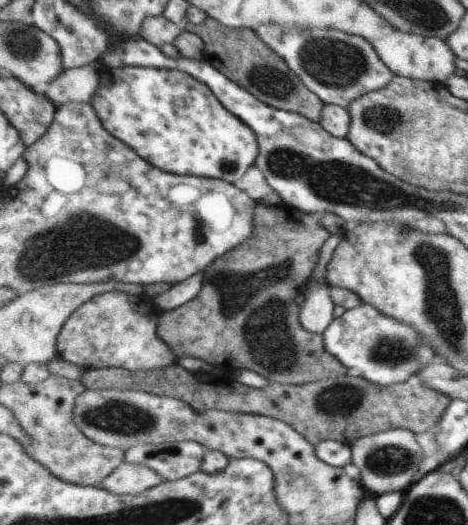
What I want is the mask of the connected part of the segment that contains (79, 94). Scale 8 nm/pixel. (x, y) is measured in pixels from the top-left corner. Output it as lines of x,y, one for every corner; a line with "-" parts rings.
88,64
67,70
65,75
58,76
46,90
56,105
69,103
91,103
101,84
99,65

